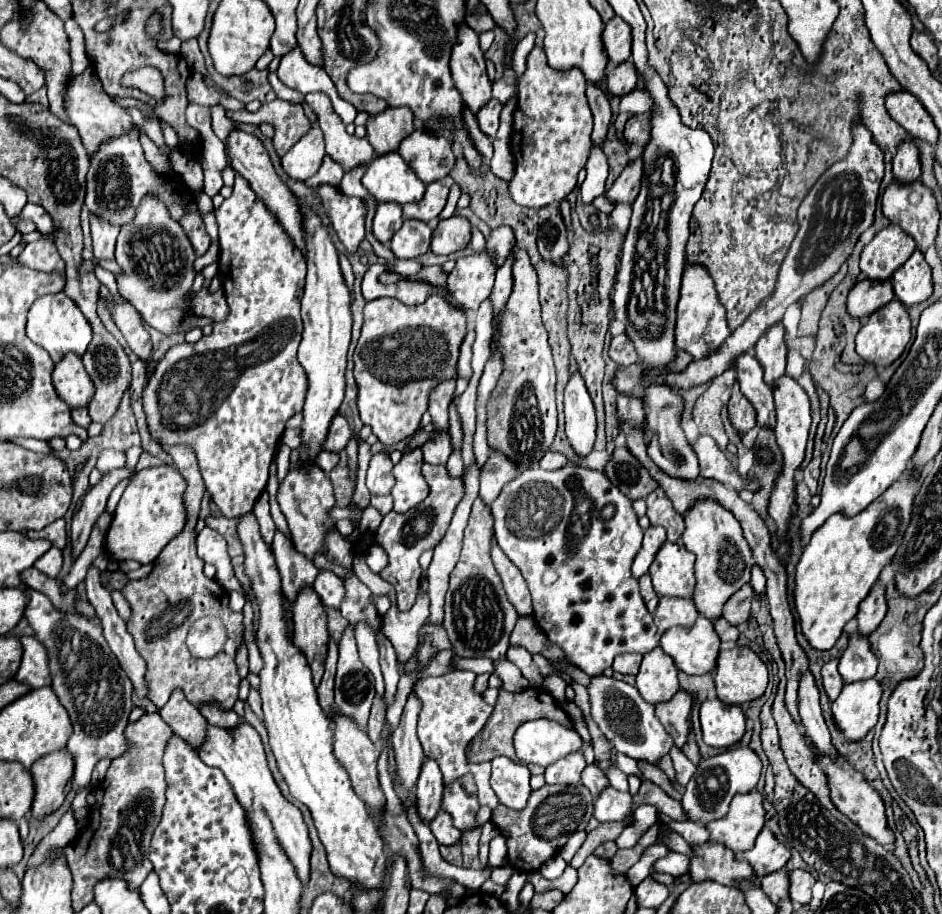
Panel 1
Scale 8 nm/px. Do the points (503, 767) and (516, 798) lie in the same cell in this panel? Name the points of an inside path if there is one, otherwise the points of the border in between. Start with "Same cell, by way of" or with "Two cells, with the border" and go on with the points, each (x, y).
Same cell, by way of (524, 788)

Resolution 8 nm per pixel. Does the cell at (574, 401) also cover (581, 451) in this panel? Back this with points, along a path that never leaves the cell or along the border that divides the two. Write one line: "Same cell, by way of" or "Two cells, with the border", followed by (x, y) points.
Same cell, by way of (577, 426)

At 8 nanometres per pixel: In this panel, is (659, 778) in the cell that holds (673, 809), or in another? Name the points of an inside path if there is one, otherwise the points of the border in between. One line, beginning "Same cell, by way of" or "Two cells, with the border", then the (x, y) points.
Two cells, with the border (646, 779), (653, 782), (653, 784), (656, 784), (659, 788), (662, 788), (671, 798), (674, 798), (675, 800), (678, 800), (678, 802), (681, 802)

